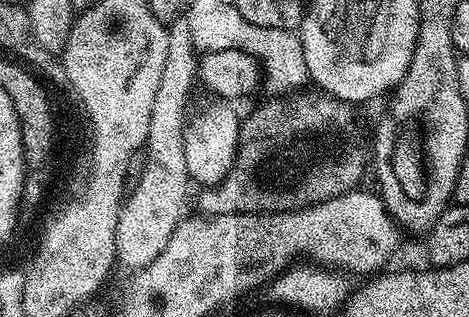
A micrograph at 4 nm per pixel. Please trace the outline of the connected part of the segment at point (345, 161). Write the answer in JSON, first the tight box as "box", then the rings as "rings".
{"box":[197,90,368,216],"rings":[[[310,90],[305,94],[294,94],[289,98],[270,98],[267,104],[262,104],[250,117],[241,121],[241,136],[239,138],[238,153],[235,162],[226,179],[214,187],[207,187],[198,200],[197,211],[207,216],[230,215],[233,212],[247,212],[252,215],[267,214],[269,212],[296,212],[301,208],[312,208],[317,204],[328,202],[332,198],[340,198],[345,192],[355,191],[362,180],[362,175],[368,172],[368,148],[362,145],[362,128],[354,117],[355,109],[344,100],[337,100],[335,96],[319,94]]]}

